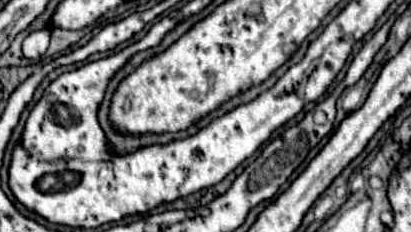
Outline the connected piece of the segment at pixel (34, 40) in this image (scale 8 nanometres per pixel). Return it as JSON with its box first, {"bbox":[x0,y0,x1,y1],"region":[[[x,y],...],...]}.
{"bbox":[22,31,48,61],"region":[[[34,31],[22,43],[22,53],[26,59],[38,61],[48,49],[48,31]]]}

